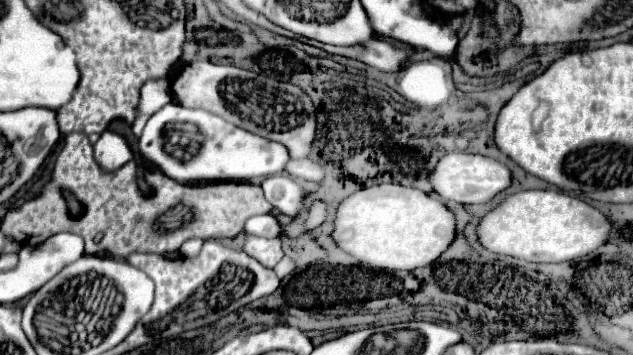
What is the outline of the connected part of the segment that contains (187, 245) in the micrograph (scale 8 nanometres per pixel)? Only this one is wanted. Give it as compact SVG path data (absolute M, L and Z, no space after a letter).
M190 238L190 240L186 240L184 244L182 244L182 248L180 248L180 252L184 254L184 256L196 256L198 252L200 252L200 248L202 248L202 240L200 238Z

